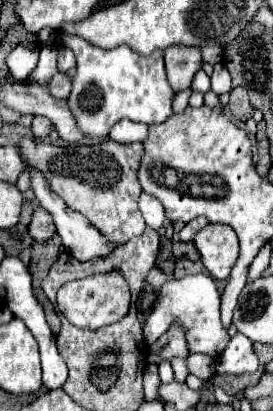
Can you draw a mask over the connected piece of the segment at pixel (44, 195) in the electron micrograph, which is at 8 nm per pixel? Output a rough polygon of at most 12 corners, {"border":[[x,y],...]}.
{"border":[[28,165],[32,191],[52,213],[62,245],[78,261],[106,259],[114,243]]}

